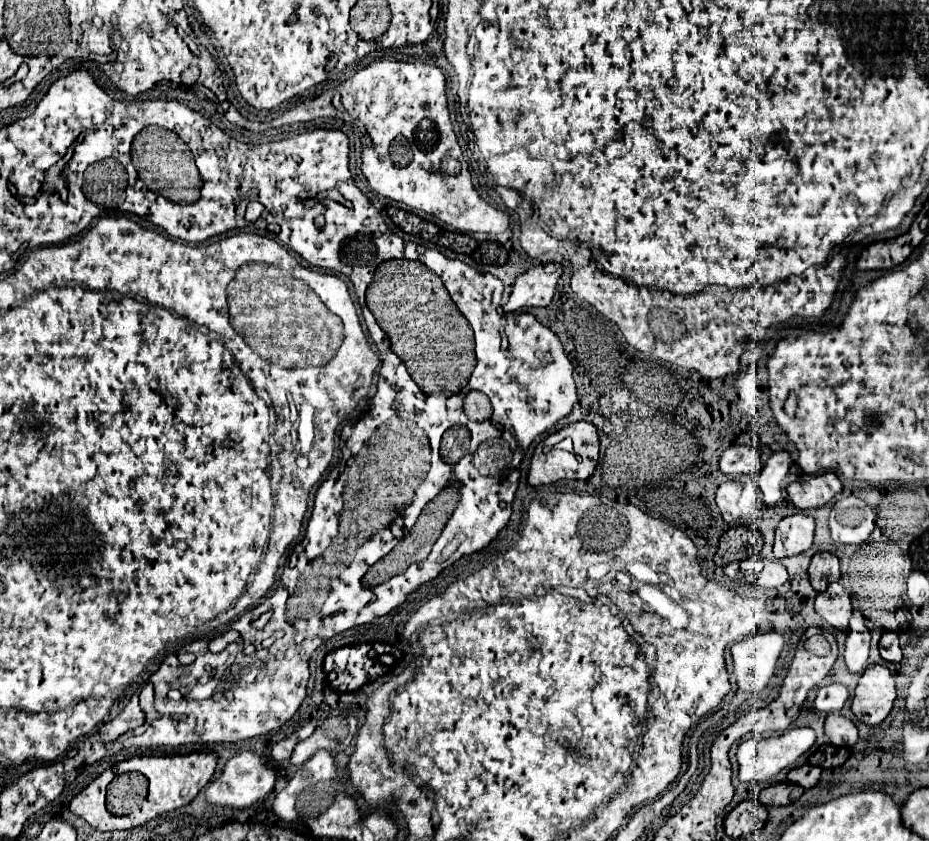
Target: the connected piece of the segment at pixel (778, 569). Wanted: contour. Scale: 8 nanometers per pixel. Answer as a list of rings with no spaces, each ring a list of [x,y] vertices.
[[[749,559],[749,561],[741,561],[741,569],[739,571],[745,571],[753,575],[753,583],[761,585],[761,587],[779,587],[787,581],[787,569],[779,563],[779,561],[755,561],[755,559]]]

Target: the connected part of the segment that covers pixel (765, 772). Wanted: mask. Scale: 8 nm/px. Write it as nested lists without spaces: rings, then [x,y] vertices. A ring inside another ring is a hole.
[[[793,727],[793,729],[787,729],[783,735],[777,735],[777,737],[755,735],[737,747],[737,763],[739,763],[737,777],[741,783],[769,781],[777,773],[781,773],[785,767],[791,767],[813,743],[815,743],[815,731],[809,727]]]

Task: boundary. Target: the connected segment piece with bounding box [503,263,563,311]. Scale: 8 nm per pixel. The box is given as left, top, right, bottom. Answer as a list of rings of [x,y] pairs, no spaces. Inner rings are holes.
[[[555,263],[553,271],[545,271],[545,267],[533,267],[531,271],[517,277],[509,301],[503,305],[505,311],[515,311],[519,307],[547,307],[553,299],[555,285],[561,277],[563,269]]]

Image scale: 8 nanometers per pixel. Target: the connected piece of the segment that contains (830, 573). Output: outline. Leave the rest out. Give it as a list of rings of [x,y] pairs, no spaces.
[[[817,553],[809,567],[811,585],[815,591],[825,591],[829,583],[839,581],[839,559],[831,553]]]

